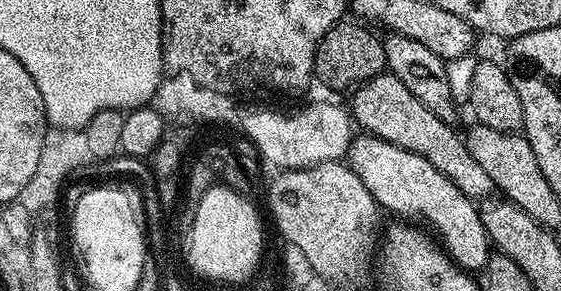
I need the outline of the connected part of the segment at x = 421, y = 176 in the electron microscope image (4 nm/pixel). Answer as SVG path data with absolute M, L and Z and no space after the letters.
M360 134L349 146L346 163L354 170L354 174L358 174L361 188L370 190L385 213L393 212L396 218L432 224L431 231L461 270L476 274L487 267L490 241L482 226L477 201L462 194L462 190L458 190L458 186L454 186L454 182L450 182L442 170L430 166L422 154L394 146L394 142L386 142L377 136Z

